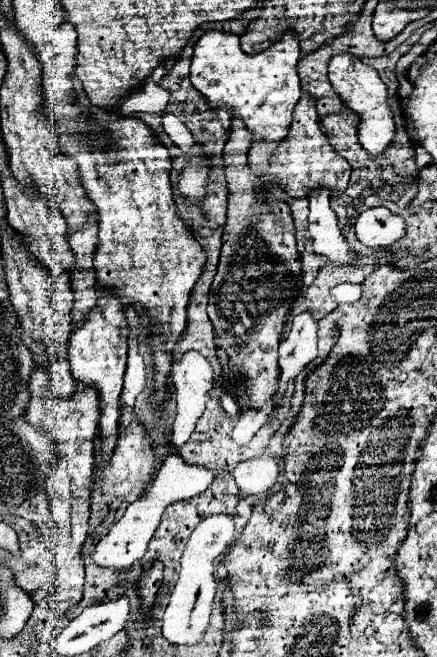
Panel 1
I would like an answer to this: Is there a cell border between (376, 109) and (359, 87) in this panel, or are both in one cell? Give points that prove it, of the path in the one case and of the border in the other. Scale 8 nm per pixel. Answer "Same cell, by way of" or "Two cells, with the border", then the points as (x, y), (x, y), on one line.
Same cell, by way of (372, 113)

